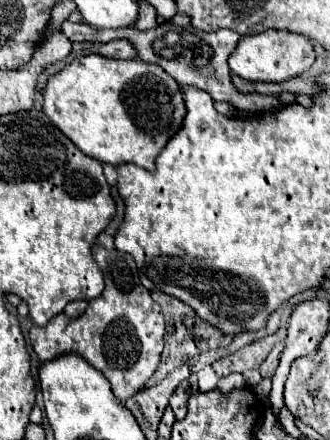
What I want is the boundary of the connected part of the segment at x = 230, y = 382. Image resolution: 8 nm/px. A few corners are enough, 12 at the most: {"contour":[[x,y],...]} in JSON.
{"contour":[[228,374],[220,378],[218,388],[230,392],[244,382],[242,374]]}

